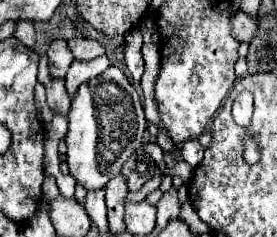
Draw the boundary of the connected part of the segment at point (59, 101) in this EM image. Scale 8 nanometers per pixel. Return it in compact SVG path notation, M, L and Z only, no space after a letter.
M42 54L42 56L40 56L40 66L44 66L44 68L38 70L38 82L42 82L44 88L46 88L46 100L48 100L50 108L52 108L52 112L68 114L70 98L68 98L68 94L66 94L66 90L64 90L64 80L56 80L56 78L52 78L52 76L48 74L48 68L46 68L48 64L46 64L46 60L48 60L48 56Z

